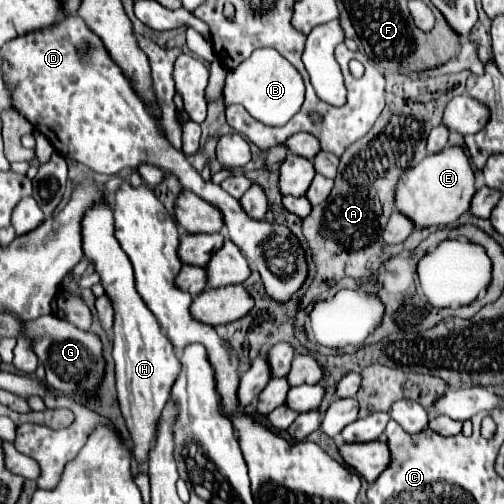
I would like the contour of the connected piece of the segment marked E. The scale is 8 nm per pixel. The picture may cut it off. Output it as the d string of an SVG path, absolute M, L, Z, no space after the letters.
M448 145L440 153L422 159L416 167L408 169L400 177L396 187L396 209L410 217L416 223L416 227L452 225L454 221L458 221L462 213L470 209L474 193L474 169L464 147Z

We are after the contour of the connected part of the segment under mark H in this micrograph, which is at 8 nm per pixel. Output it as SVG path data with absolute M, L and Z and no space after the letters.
M96 205L86 213L82 221L82 241L84 241L82 245L84 255L96 267L96 273L100 273L100 283L104 285L114 305L112 357L116 361L118 401L134 441L132 451L138 461L144 461L148 459L148 451L154 445L152 437L156 435L156 421L160 419L160 413L168 401L176 375L180 375L180 359L172 343L168 343L168 337L162 333L156 317L144 305L142 297L134 287L134 271L120 243L116 243L112 209L108 205L100 205L100 207Z

